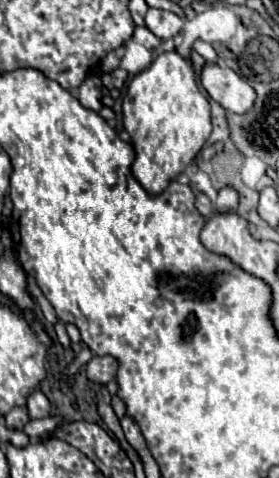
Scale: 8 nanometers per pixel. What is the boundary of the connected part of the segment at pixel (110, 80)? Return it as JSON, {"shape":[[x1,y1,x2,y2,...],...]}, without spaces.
{"shape":[[116,68,116,70,112,70,112,72,104,72,104,74,102,74,102,84,104,84,108,90,110,90,110,88,122,88,126,76,128,76,126,70]]}

